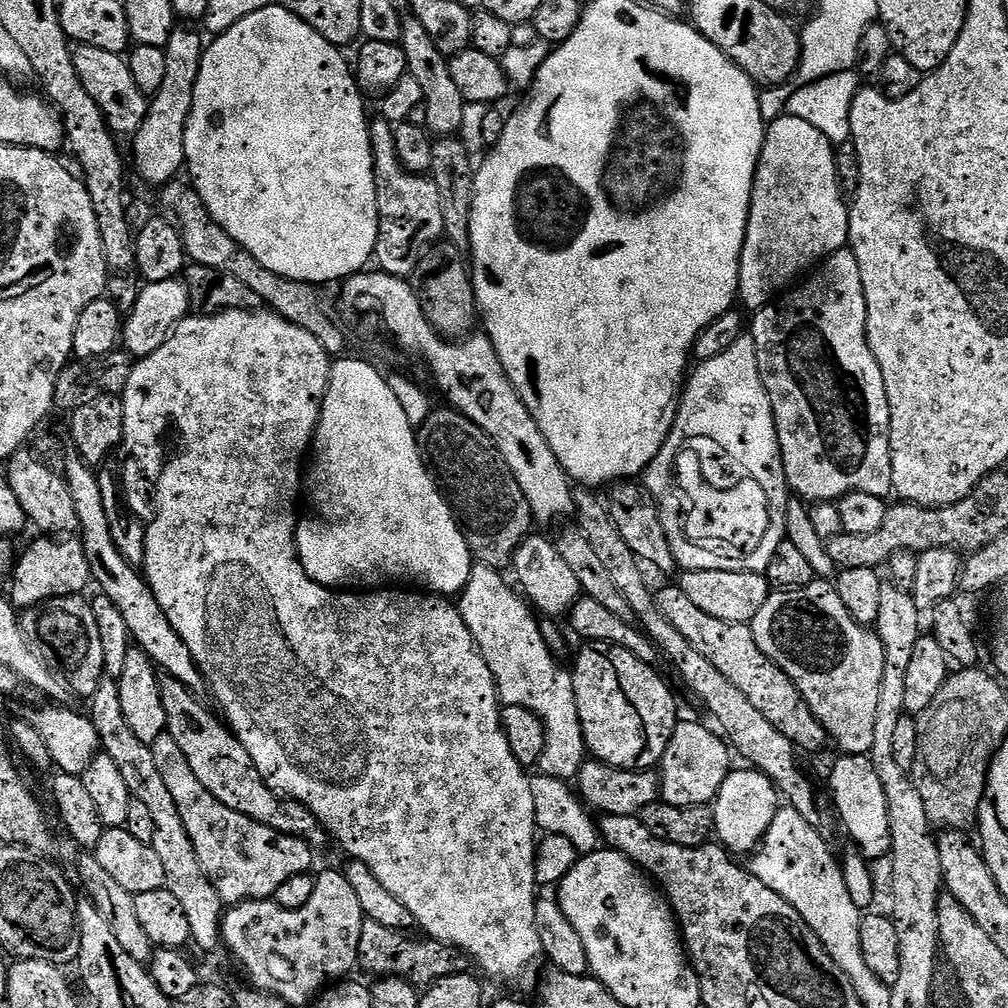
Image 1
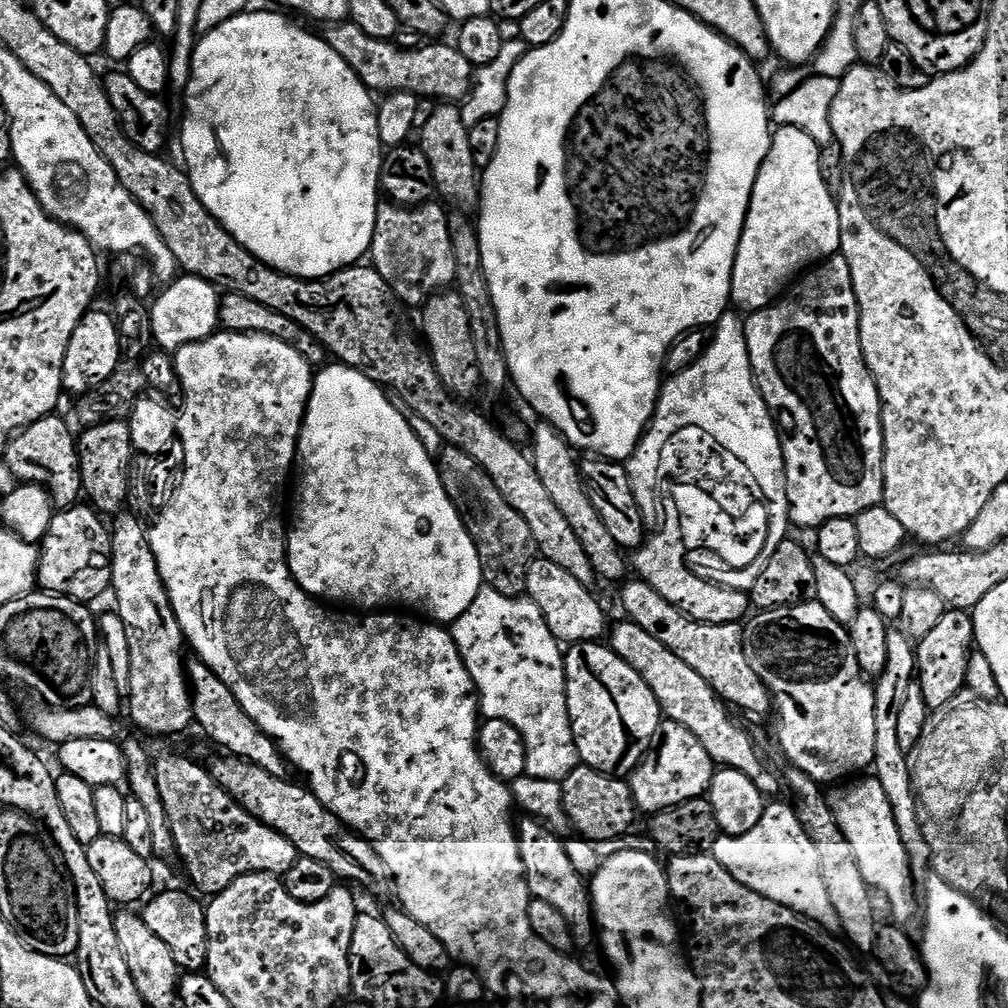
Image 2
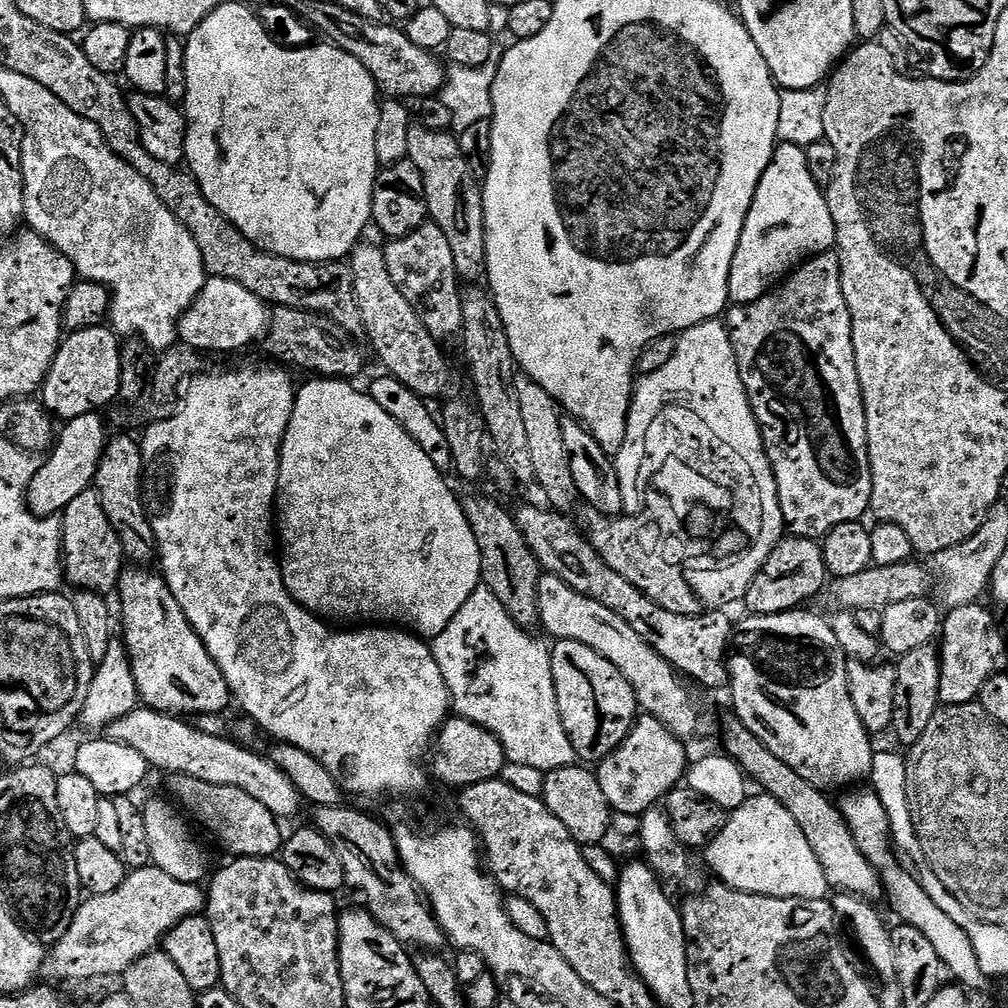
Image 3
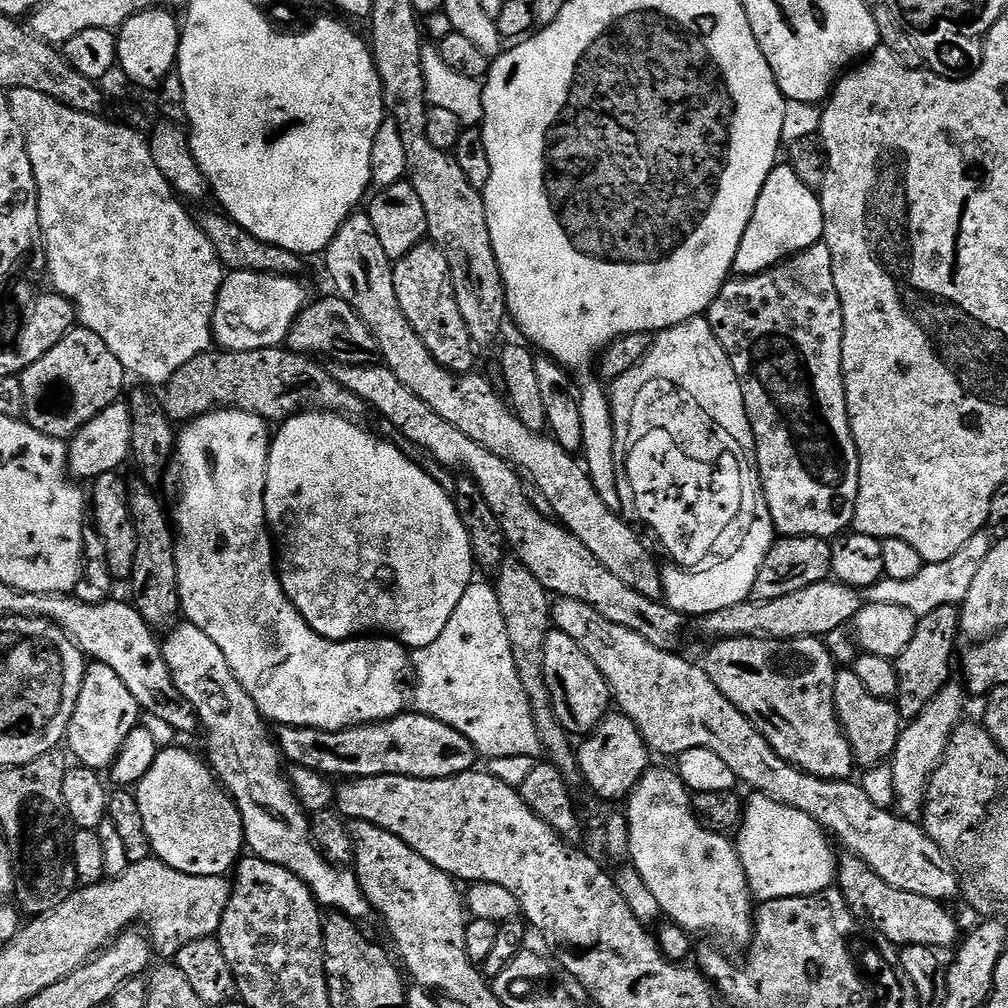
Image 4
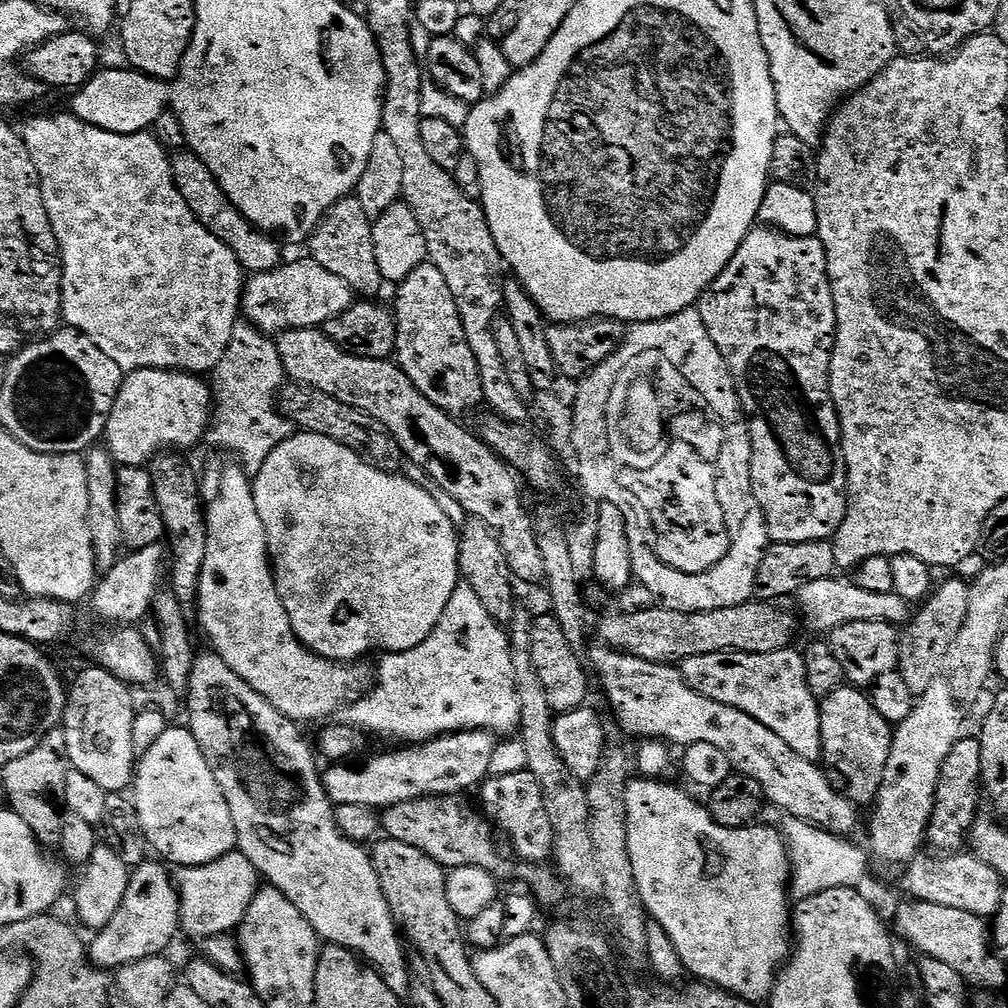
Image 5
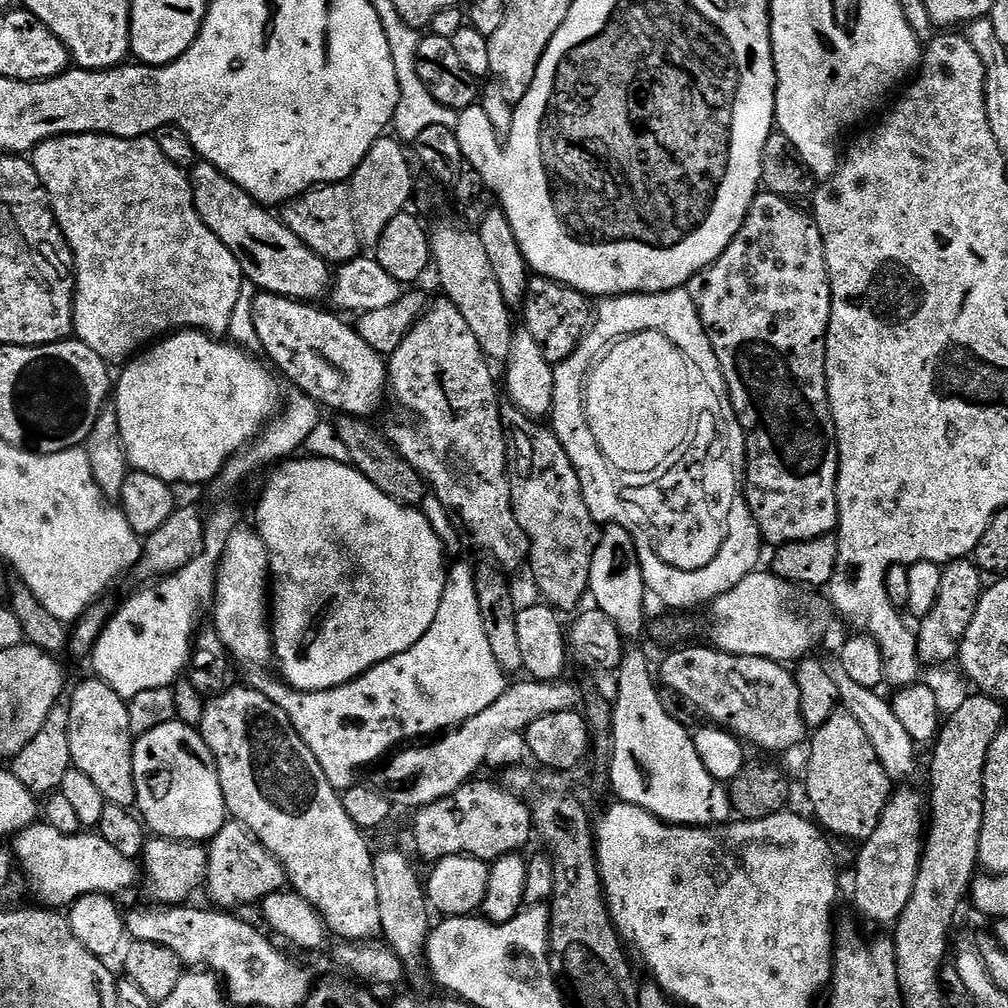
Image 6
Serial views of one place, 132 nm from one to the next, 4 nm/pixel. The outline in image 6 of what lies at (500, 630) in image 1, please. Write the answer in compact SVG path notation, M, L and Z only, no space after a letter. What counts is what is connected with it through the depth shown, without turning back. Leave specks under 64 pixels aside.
M456 564L453 568L451 565L447 573L448 577L442 590L442 602L438 606L438 614L434 614L430 630L426 630L426 634L422 634L422 638L414 642L410 650L394 654L394 658L366 670L349 684L321 692L298 692L281 682L275 675L267 676L264 673L267 671L249 671L252 673L246 680L247 687L266 694L270 702L274 702L284 711L286 718L290 718L294 730L298 730L302 742L310 746L310 754L318 758L318 766L322 766L322 774L326 774L330 786L334 786L341 794L357 783L358 776L352 772L366 767L367 764L375 765L383 761L397 746L415 741L412 740L415 736L431 737L433 734L451 730L457 724L465 724L470 718L474 718L474 714L482 714L482 710L486 710L493 702L498 702L498 698L502 698L504 689L510 683L498 658L494 658L494 650L490 650L486 630L482 627L482 610L478 606L473 565Z

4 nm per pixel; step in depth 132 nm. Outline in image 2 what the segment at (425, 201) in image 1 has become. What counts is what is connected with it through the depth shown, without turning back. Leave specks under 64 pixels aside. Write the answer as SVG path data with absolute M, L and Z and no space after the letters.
M429 202L405 208L402 204L381 203L376 209L371 267L387 282L391 295L404 304L422 306L437 292L456 283L454 246L450 242L449 213L443 203Z

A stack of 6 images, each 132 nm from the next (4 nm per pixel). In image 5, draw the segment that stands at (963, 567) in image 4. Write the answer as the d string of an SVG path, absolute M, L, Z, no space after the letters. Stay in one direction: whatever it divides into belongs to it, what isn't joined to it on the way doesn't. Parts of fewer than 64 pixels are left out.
M835 575L822 578L818 582L810 582L798 593L800 608L808 615L808 624L823 634L830 634L838 626L846 626L846 622L886 622L903 626L910 619L910 604L897 592L874 594L871 590L862 590L855 579L836 580Z

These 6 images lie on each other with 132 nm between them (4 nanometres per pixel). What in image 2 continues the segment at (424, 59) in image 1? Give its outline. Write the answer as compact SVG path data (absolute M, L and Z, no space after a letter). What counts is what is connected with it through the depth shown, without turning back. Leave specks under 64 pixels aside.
M440 102L435 105L430 122L418 132L418 147L426 154L426 162L430 162L437 193L444 195L443 199L456 210L475 209L478 204L478 161L470 154L468 129L455 103Z

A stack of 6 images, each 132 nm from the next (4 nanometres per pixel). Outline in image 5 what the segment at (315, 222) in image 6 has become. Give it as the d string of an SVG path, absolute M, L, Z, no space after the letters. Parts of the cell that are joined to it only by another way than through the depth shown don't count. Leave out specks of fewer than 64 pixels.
M356 195L343 196L342 199L320 219L316 231L307 241L311 259L317 260L330 274L338 274L351 287L353 293L364 298L372 298L376 291L382 287L378 258L374 258L374 238L372 226L374 220L362 210L362 202L358 202Z

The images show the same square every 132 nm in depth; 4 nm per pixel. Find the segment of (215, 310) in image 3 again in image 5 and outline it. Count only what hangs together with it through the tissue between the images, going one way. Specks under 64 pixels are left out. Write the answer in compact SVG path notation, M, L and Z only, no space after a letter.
M305 258L293 264L281 263L269 272L247 277L242 297L242 316L259 332L279 334L292 328L320 328L330 318L338 318L354 303L352 287L338 274L330 274L317 260Z

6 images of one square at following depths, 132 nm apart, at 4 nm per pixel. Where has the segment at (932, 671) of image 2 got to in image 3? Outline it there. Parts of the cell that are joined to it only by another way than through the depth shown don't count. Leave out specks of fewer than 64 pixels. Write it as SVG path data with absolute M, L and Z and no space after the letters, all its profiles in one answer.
M977 602L949 608L943 613L938 637L940 650L940 677L938 678L938 694L941 705L962 706L973 703L979 697L983 684L990 677L997 675L1000 663L1004 660L1004 636L996 625L996 616L988 608L983 608L983 603Z

